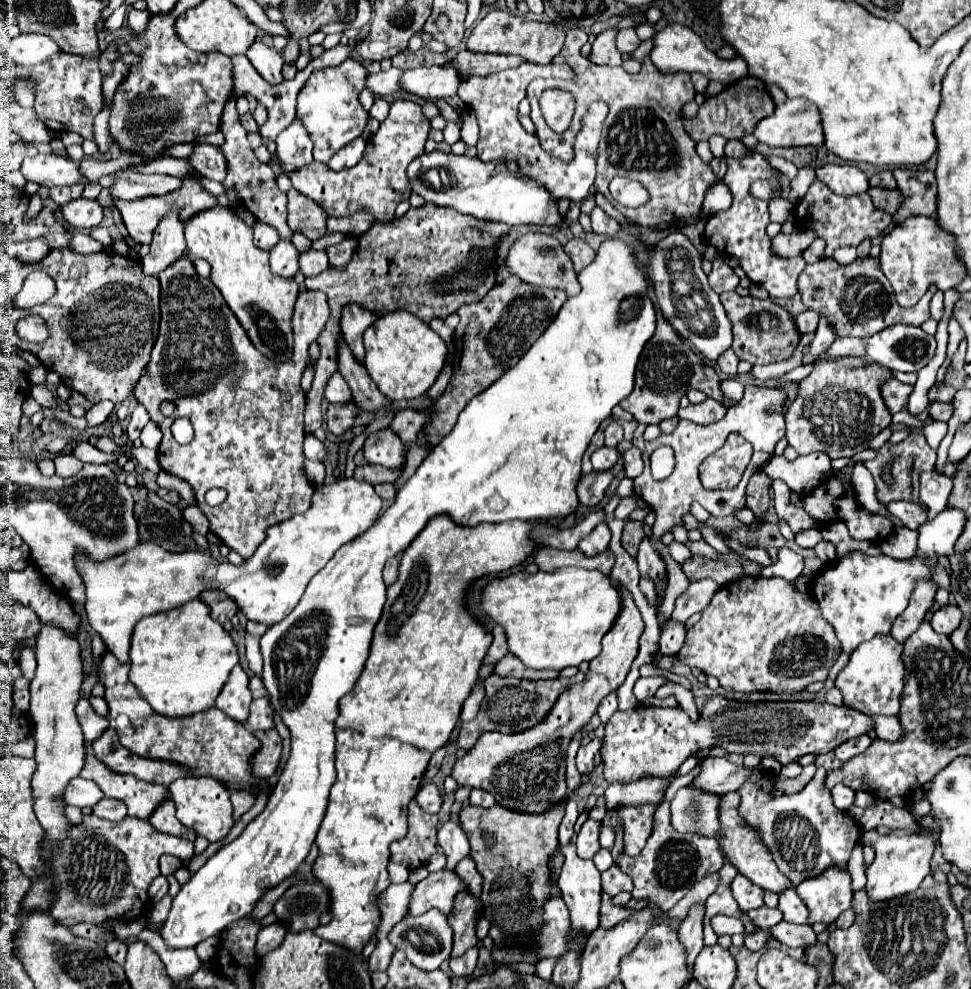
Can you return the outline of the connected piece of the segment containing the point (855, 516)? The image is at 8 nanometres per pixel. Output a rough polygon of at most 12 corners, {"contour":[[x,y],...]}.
{"contour":[[838,474],[804,496],[818,526],[844,522],[856,540],[884,542],[894,522],[864,510]]}

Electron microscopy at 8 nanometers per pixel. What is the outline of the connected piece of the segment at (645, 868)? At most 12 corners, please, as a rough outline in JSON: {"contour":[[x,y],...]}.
{"contour":[[670,804],[634,858],[618,866],[634,898],[670,910],[696,880],[718,872],[714,838],[676,832]]}

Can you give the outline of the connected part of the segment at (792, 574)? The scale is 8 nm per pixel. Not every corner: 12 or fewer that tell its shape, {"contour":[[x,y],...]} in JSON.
{"contour":[[780,548],[778,562],[754,576],[780,576],[794,582],[802,574],[804,558]]}

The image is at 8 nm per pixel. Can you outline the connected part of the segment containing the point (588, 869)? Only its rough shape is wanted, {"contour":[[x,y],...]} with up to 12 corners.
{"contour":[[560,846],[558,888],[570,910],[568,940],[600,918],[600,872],[576,846]]}

